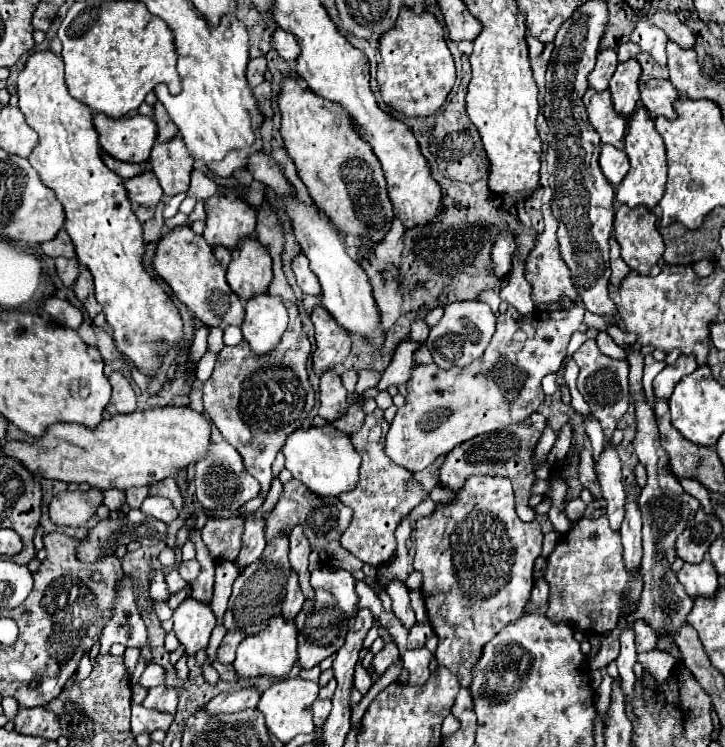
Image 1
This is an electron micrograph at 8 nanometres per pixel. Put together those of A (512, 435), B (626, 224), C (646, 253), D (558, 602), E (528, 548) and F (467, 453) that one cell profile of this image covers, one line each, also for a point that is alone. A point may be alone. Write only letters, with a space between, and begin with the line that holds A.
A F
B C
D
E

